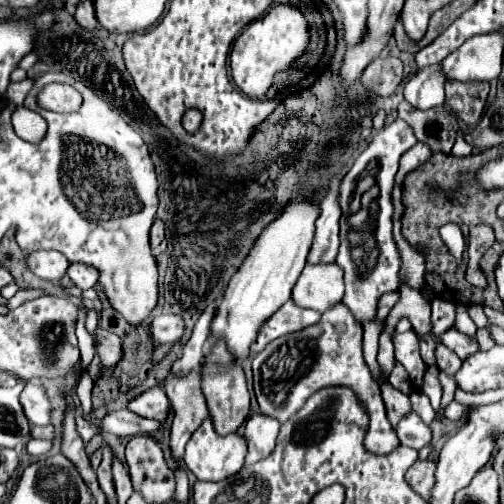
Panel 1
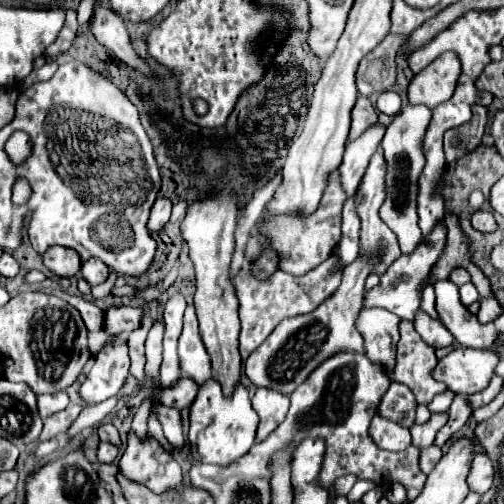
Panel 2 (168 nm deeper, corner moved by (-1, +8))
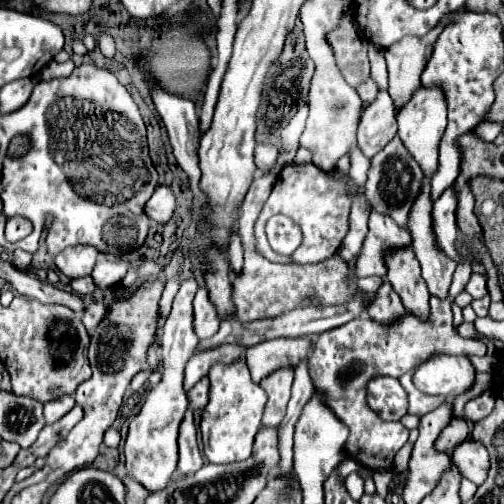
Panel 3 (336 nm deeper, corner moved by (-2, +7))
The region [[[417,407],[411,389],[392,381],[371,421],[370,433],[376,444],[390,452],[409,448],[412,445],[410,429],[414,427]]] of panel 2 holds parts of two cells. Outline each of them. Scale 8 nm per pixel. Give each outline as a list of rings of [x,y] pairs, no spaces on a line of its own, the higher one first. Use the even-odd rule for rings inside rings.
[[[392,381],[381,397],[375,414],[411,429],[414,427],[417,407],[411,389],[400,382]]]
[[[376,414],[371,421],[370,433],[379,447],[390,452],[401,452],[412,445],[410,429]]]

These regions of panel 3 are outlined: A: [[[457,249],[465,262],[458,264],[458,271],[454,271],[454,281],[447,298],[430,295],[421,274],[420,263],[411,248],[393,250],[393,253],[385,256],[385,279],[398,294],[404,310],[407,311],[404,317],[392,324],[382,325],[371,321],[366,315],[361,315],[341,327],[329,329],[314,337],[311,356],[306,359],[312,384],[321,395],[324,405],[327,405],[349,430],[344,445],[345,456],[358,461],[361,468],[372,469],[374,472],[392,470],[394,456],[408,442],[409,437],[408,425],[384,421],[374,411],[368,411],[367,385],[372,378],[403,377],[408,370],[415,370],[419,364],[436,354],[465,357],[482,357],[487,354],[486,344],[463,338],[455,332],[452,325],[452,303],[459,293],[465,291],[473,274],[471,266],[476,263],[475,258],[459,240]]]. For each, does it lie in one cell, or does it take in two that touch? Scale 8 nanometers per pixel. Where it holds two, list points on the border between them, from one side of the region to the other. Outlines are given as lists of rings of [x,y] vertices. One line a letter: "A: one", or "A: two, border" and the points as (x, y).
A: two, border (431, 296), (427, 300), (427, 318), (417, 317), (407, 312)

